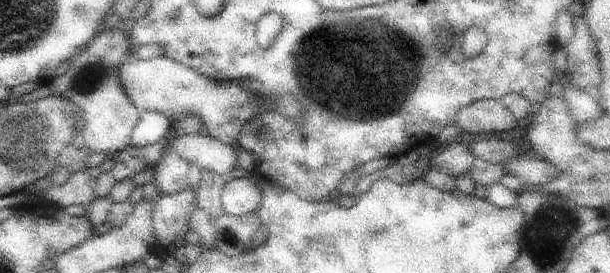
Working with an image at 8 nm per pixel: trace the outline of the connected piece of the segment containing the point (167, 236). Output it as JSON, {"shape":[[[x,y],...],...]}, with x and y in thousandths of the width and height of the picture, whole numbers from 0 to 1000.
{"shape":[[[311,681],[285,718],[262,718],[252,784],[249,821],[256,850],[252,901],[266,901],[269,916],[282,923],[289,901],[302,894],[311,864],[311,799],[325,740],[325,696],[315,696]]]}

